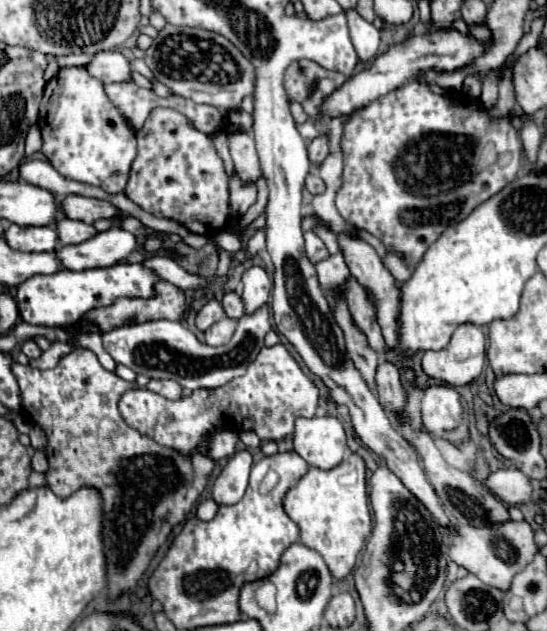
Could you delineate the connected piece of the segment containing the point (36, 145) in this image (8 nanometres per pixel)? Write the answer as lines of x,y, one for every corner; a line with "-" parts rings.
35,123
35,125
29,127
29,133
27,133
25,155
33,155
33,153
37,153
39,149
41,149
41,131
39,131
39,127
37,127
37,123

